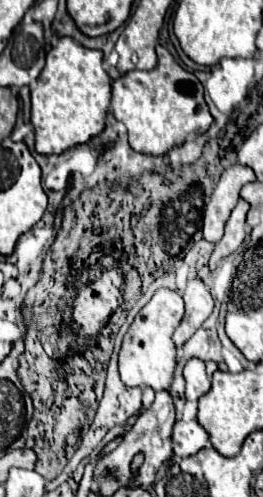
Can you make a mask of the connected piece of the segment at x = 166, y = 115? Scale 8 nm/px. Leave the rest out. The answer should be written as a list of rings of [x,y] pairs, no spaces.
[[[156,46],[159,63],[151,71],[129,71],[113,81],[111,113],[117,121],[125,123],[129,131],[129,145],[139,153],[165,155],[169,149],[183,145],[187,135],[205,133],[213,125],[213,117],[203,99],[201,81],[185,71],[173,55],[163,47]]]

